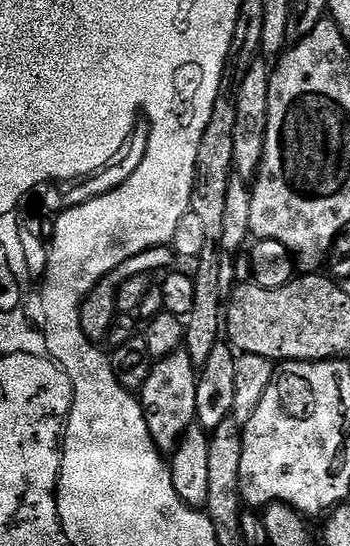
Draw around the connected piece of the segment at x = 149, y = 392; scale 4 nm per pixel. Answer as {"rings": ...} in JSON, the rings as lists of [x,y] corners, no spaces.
{"rings":[[[181,348],[154,364],[152,373],[139,394],[141,409],[147,420],[147,429],[162,454],[169,455],[176,451],[182,435],[196,422],[195,402],[198,394],[198,376],[197,367],[191,363],[191,357],[184,348]]]}

